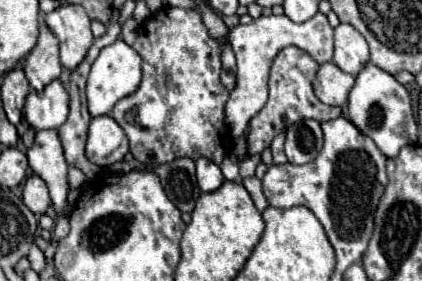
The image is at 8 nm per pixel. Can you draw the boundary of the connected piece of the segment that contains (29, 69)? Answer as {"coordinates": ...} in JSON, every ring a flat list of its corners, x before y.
{"coordinates":[[46,24,40,26,38,44,28,54,24,62,24,72,34,90,44,90,52,80,60,78,62,64,58,60,58,38,46,28]]}

